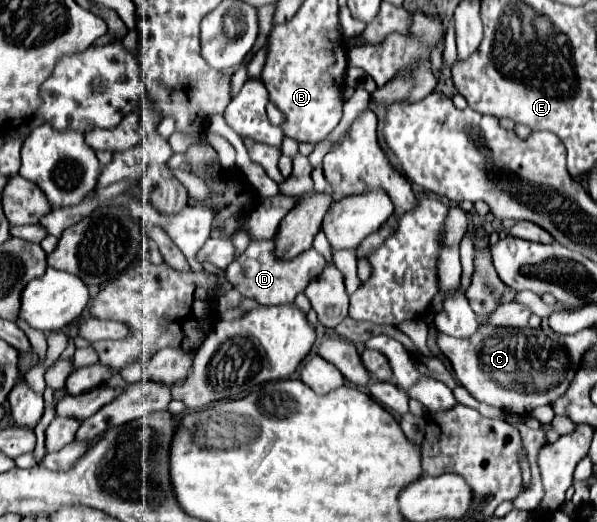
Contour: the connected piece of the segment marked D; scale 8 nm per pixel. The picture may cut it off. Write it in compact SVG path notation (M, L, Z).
M258 241L250 243L250 247L236 261L230 263L230 267L226 269L226 279L242 297L254 299L260 305L278 305L294 301L294 297L304 291L316 275L322 273L324 265L326 259L314 249L308 249L294 259L278 259L274 241Z

